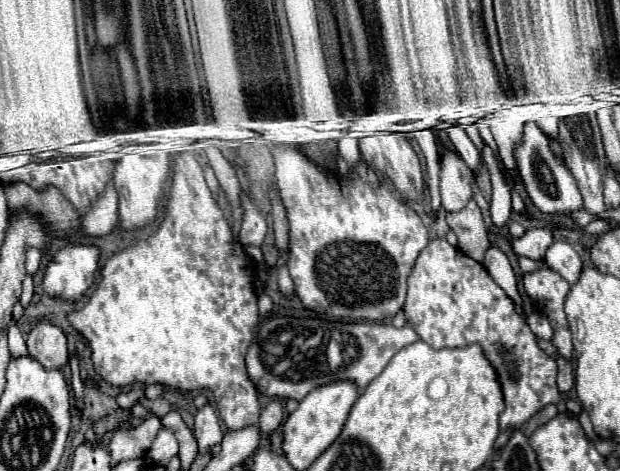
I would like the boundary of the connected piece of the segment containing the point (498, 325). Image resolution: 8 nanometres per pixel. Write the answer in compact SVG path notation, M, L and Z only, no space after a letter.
M432 239L426 249L416 259L412 273L408 275L408 297L404 303L406 323L414 327L424 343L432 349L444 347L466 347L478 343L484 351L484 357L496 369L498 383L502 387L502 397L506 409L500 415L500 427L522 427L536 411L550 403L558 403L560 391L556 387L556 361L554 357L546 355L538 343L536 335L530 331L526 319L516 313L514 301L496 285L496 281L488 275L482 263L474 261L458 247L452 247L446 239Z

